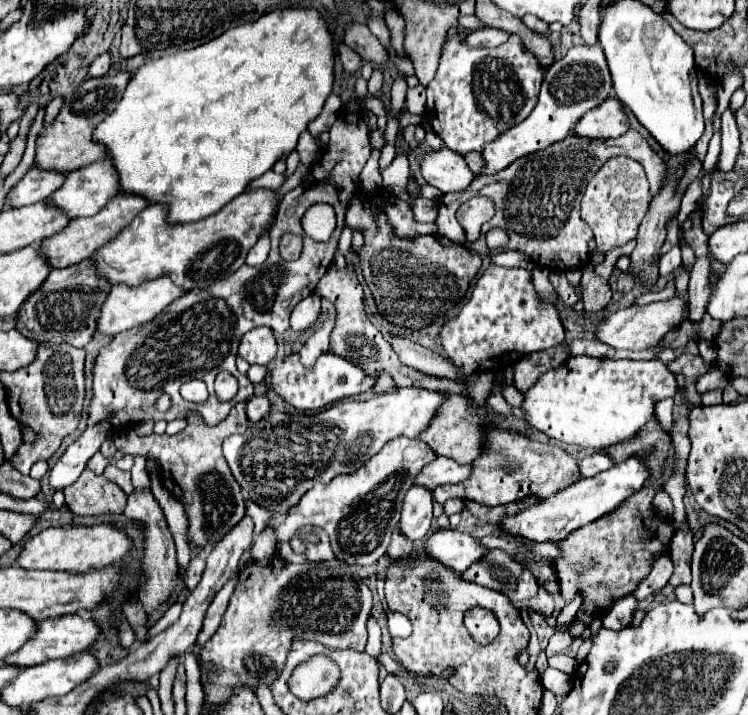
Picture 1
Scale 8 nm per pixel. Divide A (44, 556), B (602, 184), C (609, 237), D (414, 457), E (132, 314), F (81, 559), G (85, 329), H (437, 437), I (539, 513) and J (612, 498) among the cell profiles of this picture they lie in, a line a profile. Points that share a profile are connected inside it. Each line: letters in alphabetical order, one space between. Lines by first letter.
A F
B C
D
E
G
H
I J

